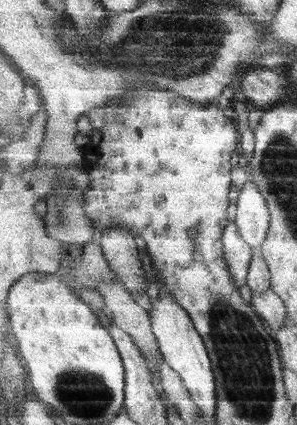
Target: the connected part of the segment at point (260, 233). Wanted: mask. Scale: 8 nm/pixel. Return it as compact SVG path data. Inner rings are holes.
M253 179L239 191L235 225L250 247L263 246L270 229L271 213L266 197Z

